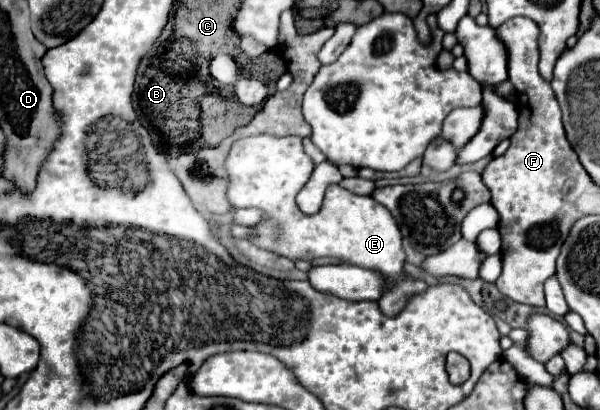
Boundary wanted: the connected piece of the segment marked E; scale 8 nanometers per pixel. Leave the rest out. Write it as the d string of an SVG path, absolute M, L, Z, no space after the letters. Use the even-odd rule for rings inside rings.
M272 134L242 138L232 144L232 150L226 160L226 170L230 174L228 186L230 204L234 208L260 208L266 214L266 220L253 227L252 243L260 244L293 262L336 256L350 264L364 266L368 270L376 270L388 276L390 290L384 290L382 298L378 300L379 308L388 316L398 314L412 294L424 292L428 288L424 280L418 280L416 284L406 274L402 234L388 208L374 202L372 196L356 196L340 186L330 186L326 190L320 212L312 216L300 212L294 198L304 188L314 170L314 162L302 150L302 138L298 136L278 138Z

